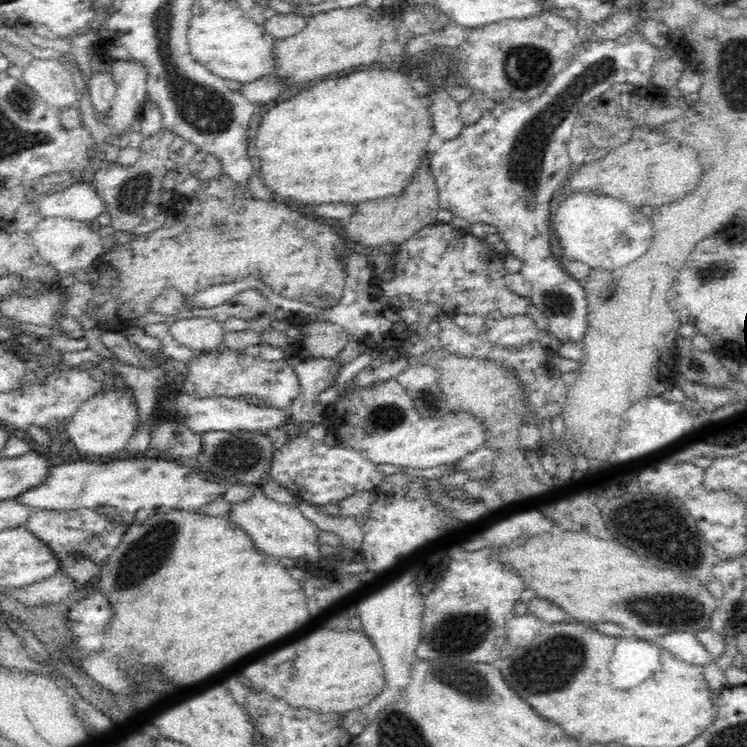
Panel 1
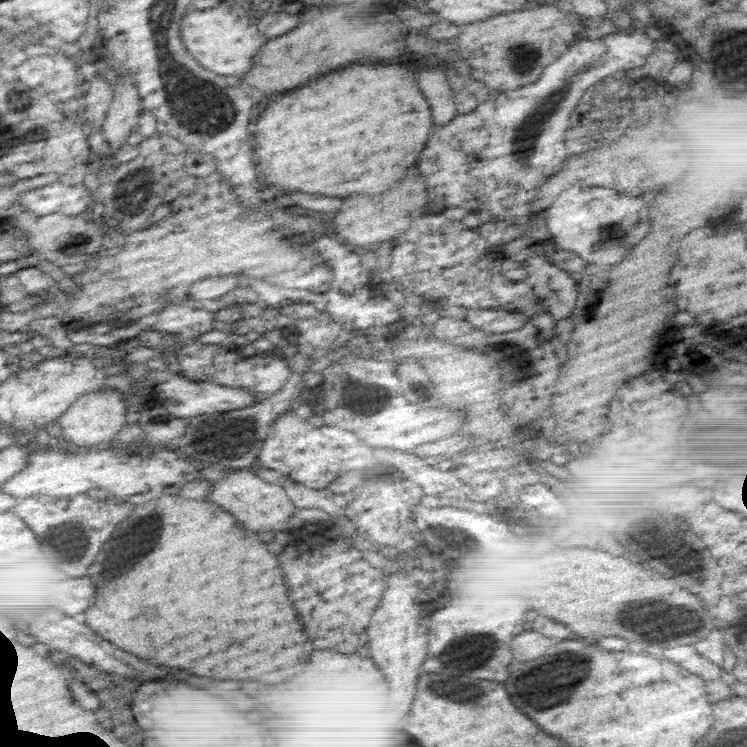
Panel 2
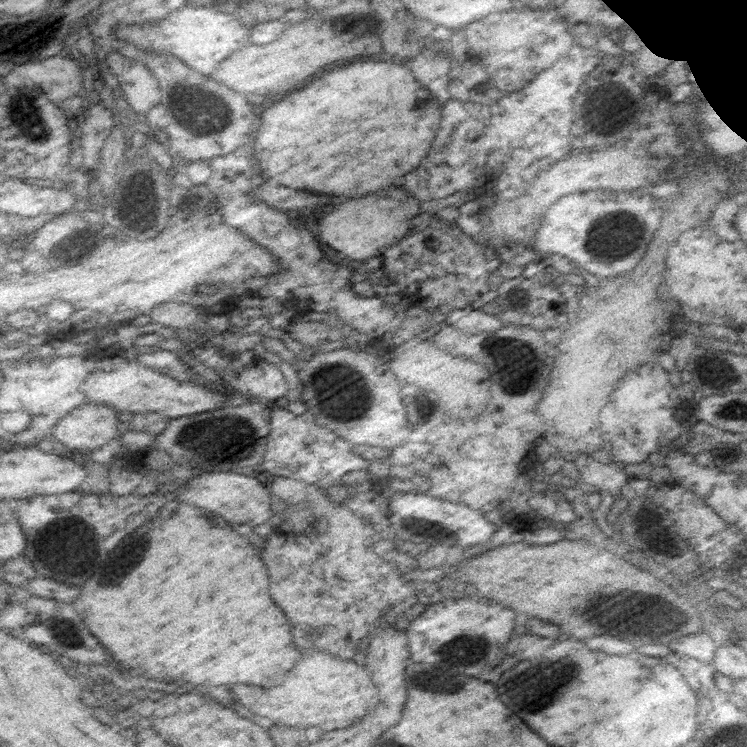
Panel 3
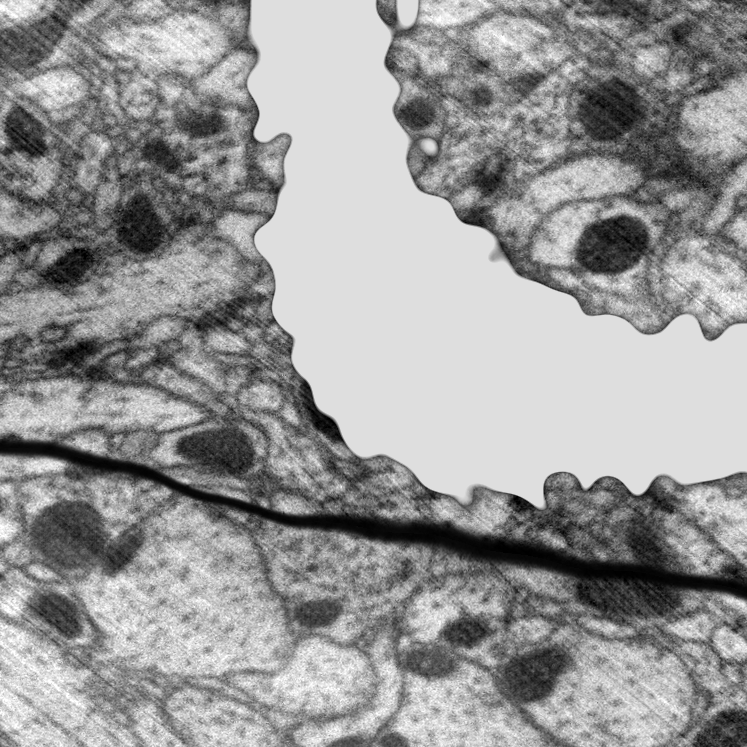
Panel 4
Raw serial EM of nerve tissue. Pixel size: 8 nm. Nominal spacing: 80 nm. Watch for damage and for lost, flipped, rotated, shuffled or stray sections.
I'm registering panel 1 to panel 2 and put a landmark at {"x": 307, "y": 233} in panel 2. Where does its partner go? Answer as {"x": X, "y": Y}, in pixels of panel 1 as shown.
{"x": 311, "y": 241}

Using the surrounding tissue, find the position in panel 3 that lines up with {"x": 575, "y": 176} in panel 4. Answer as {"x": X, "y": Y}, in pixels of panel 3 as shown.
{"x": 576, "y": 170}

